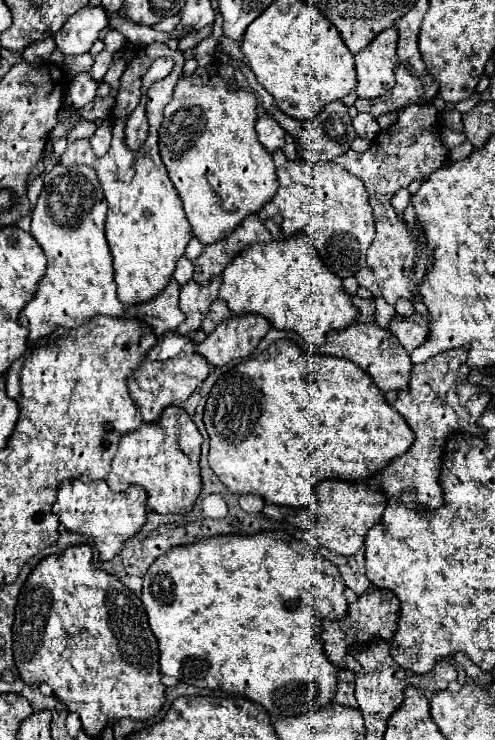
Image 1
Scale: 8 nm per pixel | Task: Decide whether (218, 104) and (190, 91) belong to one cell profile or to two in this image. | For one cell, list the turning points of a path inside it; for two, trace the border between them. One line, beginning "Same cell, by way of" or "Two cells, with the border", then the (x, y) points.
Same cell, by way of (204, 94)

